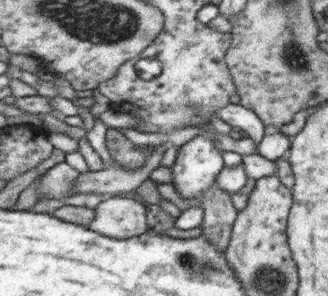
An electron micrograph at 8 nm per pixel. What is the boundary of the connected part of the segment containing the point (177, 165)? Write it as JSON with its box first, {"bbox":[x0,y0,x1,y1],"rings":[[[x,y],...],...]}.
{"bbox":[172,135,225,199],"rings":[[[197,135],[178,148],[172,165],[173,185],[184,199],[201,199],[225,167],[222,152],[207,135]]]}

